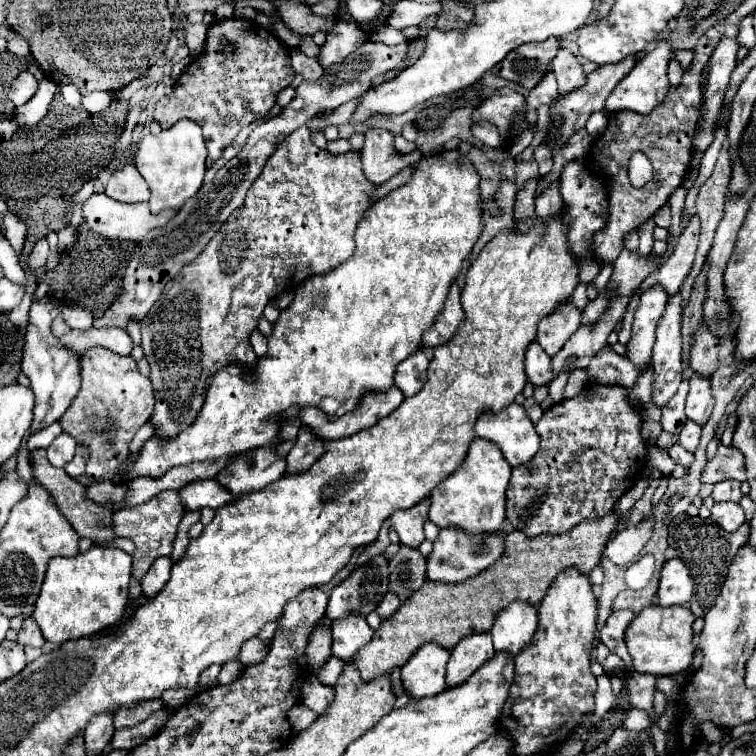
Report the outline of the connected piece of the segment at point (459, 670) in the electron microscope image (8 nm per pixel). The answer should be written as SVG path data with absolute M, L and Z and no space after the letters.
M476 633L476 637L466 637L452 649L452 657L446 667L446 689L458 687L476 669L494 657L490 633Z

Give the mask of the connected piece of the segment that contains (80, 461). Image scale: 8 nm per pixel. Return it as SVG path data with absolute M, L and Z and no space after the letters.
M78 445L74 459L64 467L64 471L66 471L70 477L74 477L74 479L76 479L76 477L82 477L82 475L84 475L86 461L88 461L88 449L84 449L84 445Z

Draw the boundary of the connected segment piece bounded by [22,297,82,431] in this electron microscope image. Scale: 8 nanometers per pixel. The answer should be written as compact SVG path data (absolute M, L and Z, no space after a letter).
M50 297L32 303L30 309L30 323L26 331L26 345L24 345L24 357L22 357L22 373L30 379L32 391L36 397L36 407L34 407L34 421L32 421L32 431L40 431L48 427L50 423L58 421L64 415L64 409L76 399L80 391L80 353L70 351L64 347L50 331L52 319L58 315L62 305L58 301L52 301Z

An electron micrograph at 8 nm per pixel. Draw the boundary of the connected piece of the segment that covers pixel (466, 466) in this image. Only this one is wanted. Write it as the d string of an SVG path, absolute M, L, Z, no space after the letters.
M474 437L468 455L448 479L436 485L430 493L428 517L440 529L460 527L470 533L494 533L502 529L506 517L506 485L510 481L510 465L500 449L488 439Z

